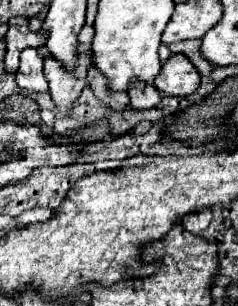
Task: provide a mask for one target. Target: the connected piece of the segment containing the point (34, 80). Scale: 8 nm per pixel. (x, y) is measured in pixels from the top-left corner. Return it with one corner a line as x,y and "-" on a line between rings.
24,49
22,55
20,55
20,69
16,71
16,81
22,89
28,89
28,91
36,91
36,93
42,93
42,91
48,91
48,81
44,77
44,69
42,69
42,63
44,63
44,57
40,55
38,49

